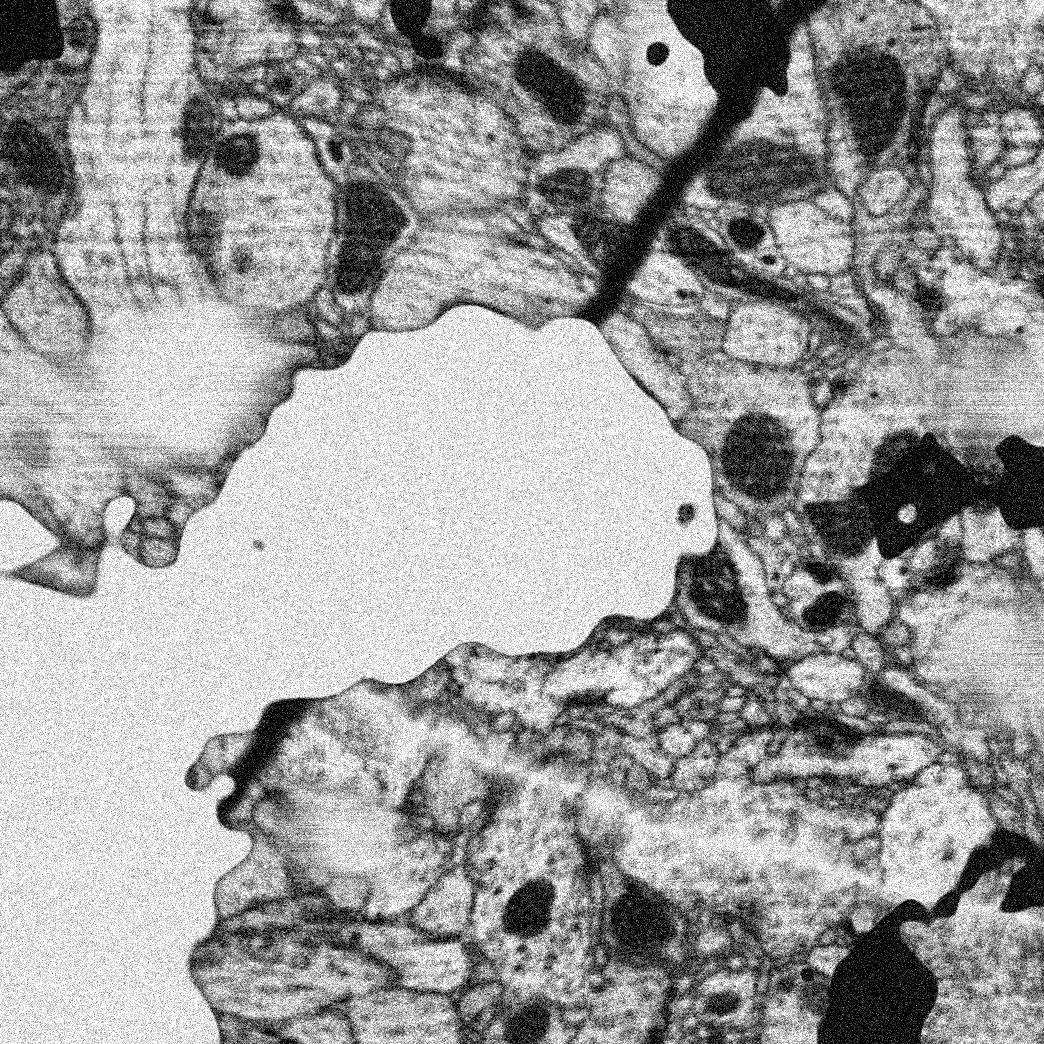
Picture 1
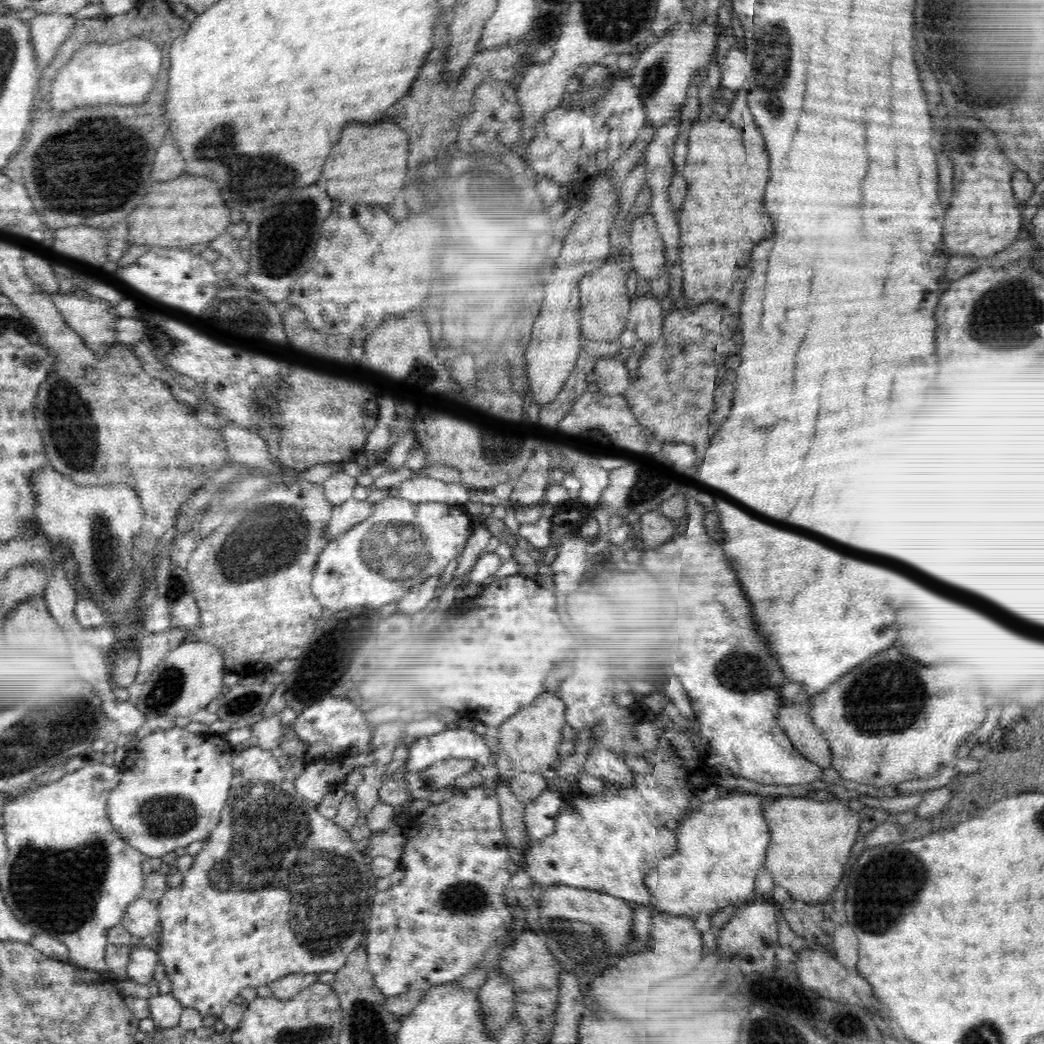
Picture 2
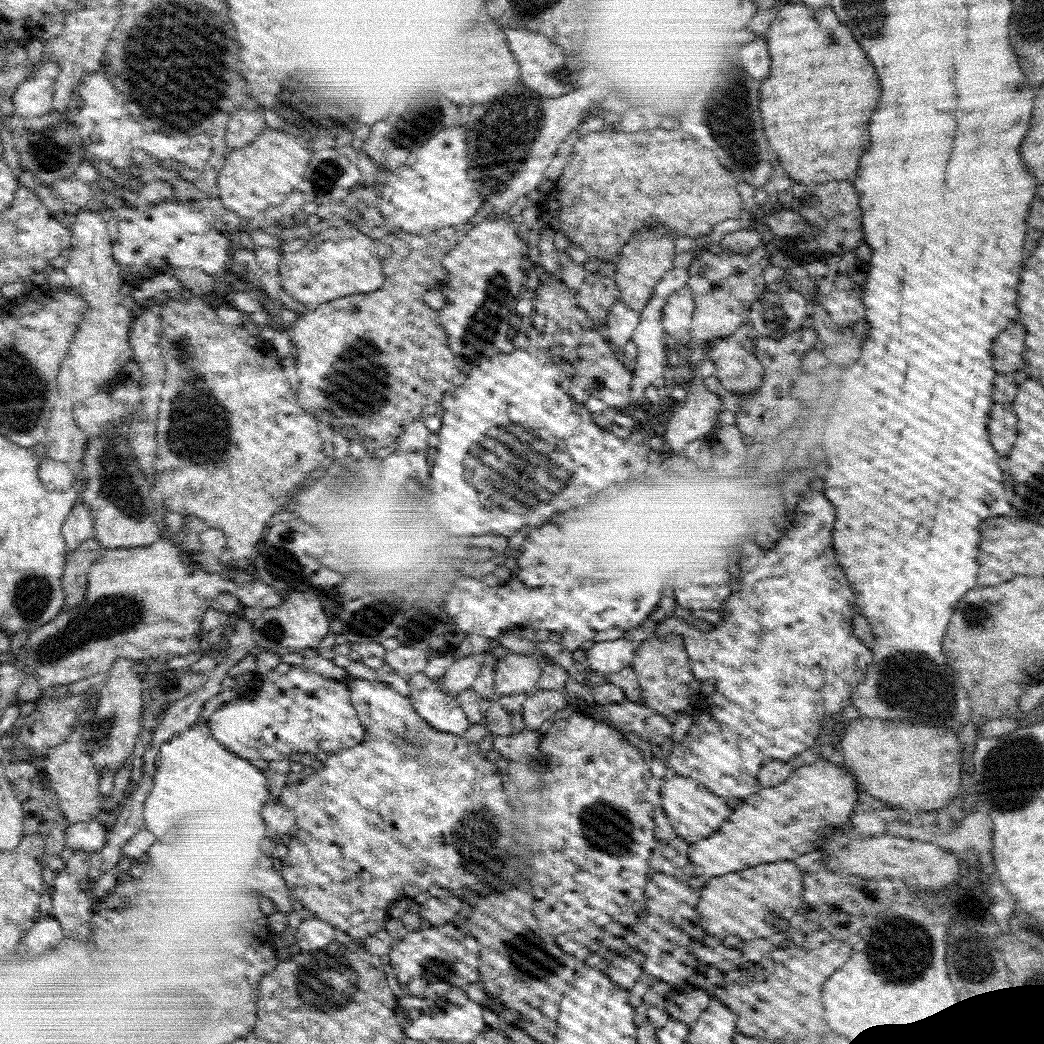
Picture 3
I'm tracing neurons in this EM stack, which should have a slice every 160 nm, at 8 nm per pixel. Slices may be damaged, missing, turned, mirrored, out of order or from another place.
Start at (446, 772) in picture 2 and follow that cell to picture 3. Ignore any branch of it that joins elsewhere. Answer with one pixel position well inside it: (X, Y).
(540, 709)

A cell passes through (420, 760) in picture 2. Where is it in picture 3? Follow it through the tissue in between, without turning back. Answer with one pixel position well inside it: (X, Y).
(606, 658)

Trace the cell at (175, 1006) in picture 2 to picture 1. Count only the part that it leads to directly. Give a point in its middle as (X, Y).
(831, 961)

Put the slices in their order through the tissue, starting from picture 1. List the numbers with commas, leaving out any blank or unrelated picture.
1, 3, 2

